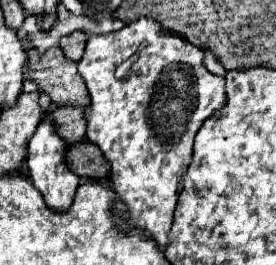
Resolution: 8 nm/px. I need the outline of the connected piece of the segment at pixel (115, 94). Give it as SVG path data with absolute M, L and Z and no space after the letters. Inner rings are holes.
M141 17L127 23L123 29L107 35L91 35L83 59L79 61L79 73L87 83L91 103L85 107L87 139L95 143L105 159L111 163L107 185L113 189L117 199L127 207L125 215L115 213L115 227L123 233L135 229L139 235L147 235L157 241L161 249L167 247L167 231L171 229L173 211L179 199L179 183L191 163L193 139L207 117L211 117L219 107L225 105L225 77L213 75L205 63L205 53L193 43L185 41L181 35L165 31L159 23L149 17ZM143 47L161 51L161 59L135 59L133 69L127 79L117 79L115 69L131 55L139 53Z

